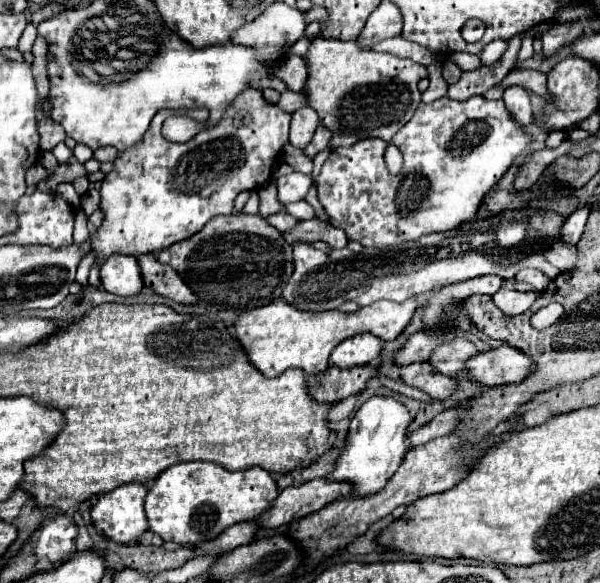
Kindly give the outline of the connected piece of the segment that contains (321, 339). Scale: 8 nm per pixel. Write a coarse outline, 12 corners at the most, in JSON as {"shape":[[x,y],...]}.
{"shape":[[283,300],[241,312],[233,328],[265,378],[327,370],[351,334],[395,340],[417,300],[353,314],[301,312]]}

